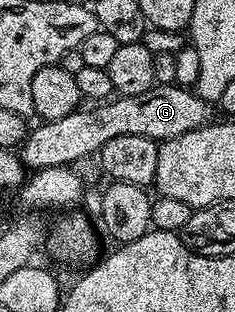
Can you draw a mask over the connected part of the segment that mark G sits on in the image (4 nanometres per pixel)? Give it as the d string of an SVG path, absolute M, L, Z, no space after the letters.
M178 85L151 86L146 92L138 96L116 96L106 102L89 105L70 112L70 116L62 116L62 120L53 122L41 121L40 126L33 125L28 132L28 139L19 147L20 159L29 167L34 166L37 171L46 168L58 168L59 166L71 167L72 162L80 162L83 158L99 155L102 144L114 140L114 136L146 136L156 139L157 143L166 141L167 138L182 136L186 132L194 132L194 128L202 128L213 121L213 107L207 100L200 97L195 89Z

